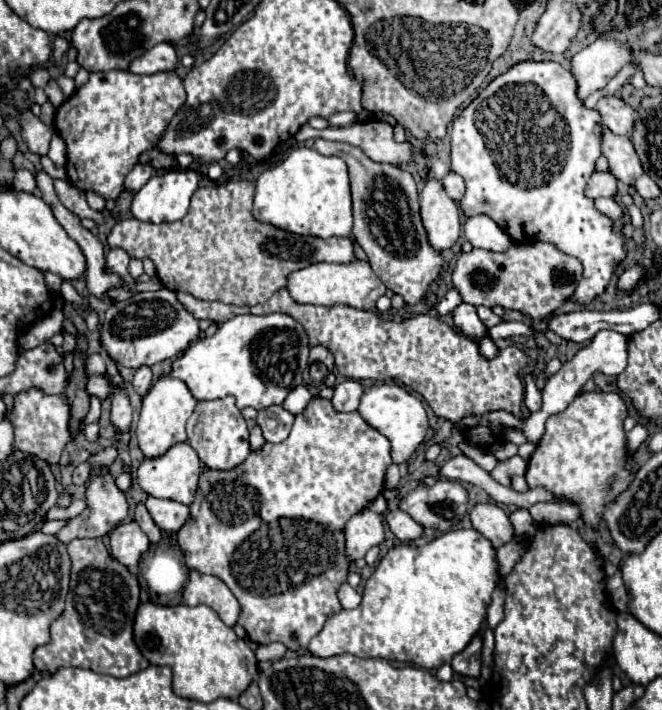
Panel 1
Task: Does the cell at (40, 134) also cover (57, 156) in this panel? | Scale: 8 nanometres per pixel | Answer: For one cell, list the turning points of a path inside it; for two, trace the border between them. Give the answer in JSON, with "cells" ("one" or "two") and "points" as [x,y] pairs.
{"cells":"two","points":[[47,154],[49,152],[50,144],[55,133]]}

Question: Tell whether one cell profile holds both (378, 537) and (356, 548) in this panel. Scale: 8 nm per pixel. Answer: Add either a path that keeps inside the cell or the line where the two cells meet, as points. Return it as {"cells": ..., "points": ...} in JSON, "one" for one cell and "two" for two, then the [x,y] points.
{"cells":"one","points":[[367,538]]}

